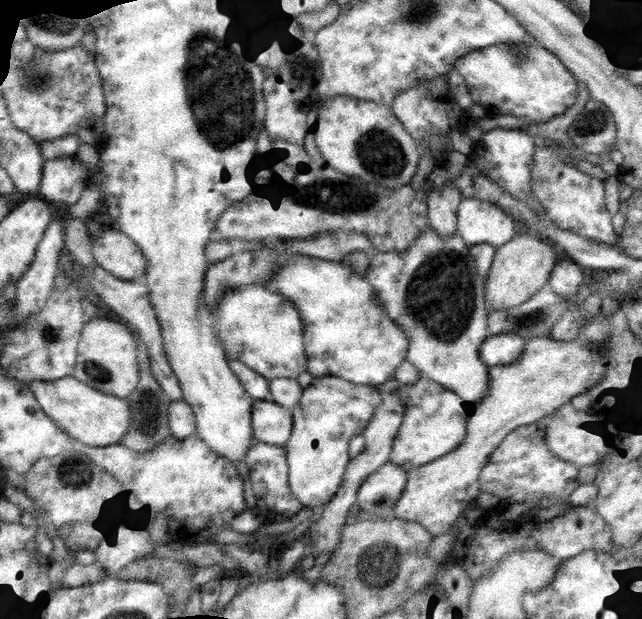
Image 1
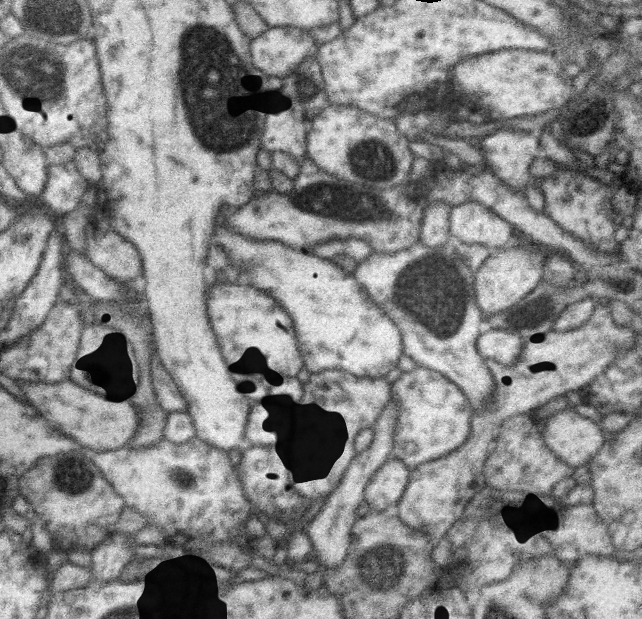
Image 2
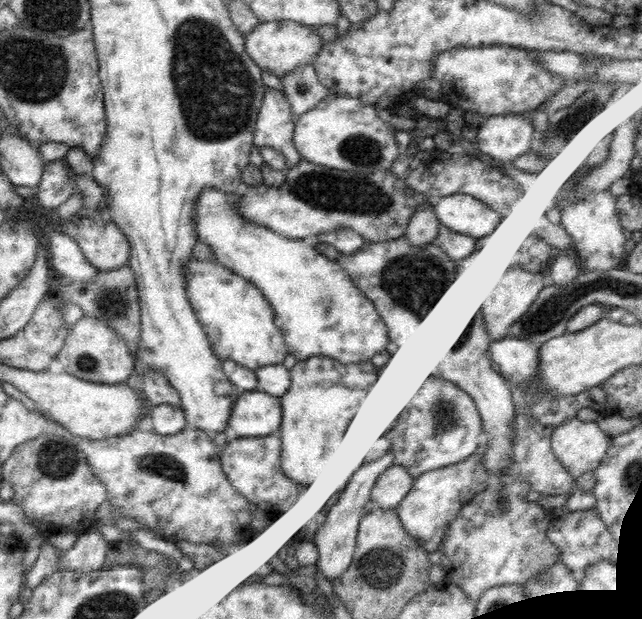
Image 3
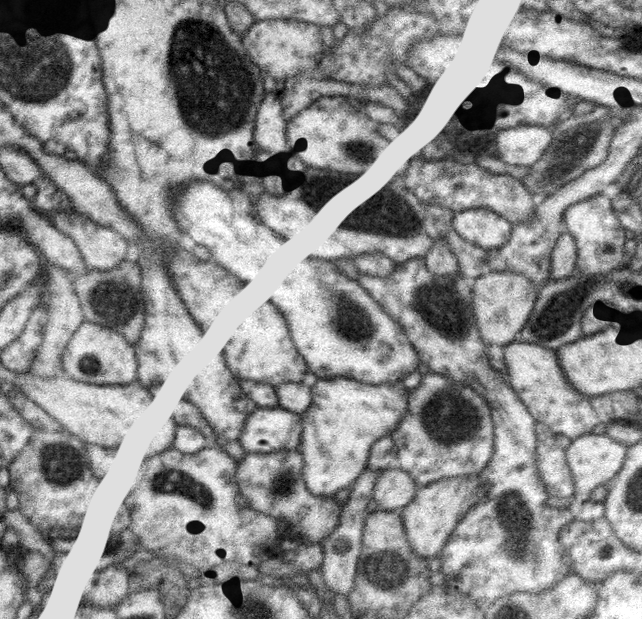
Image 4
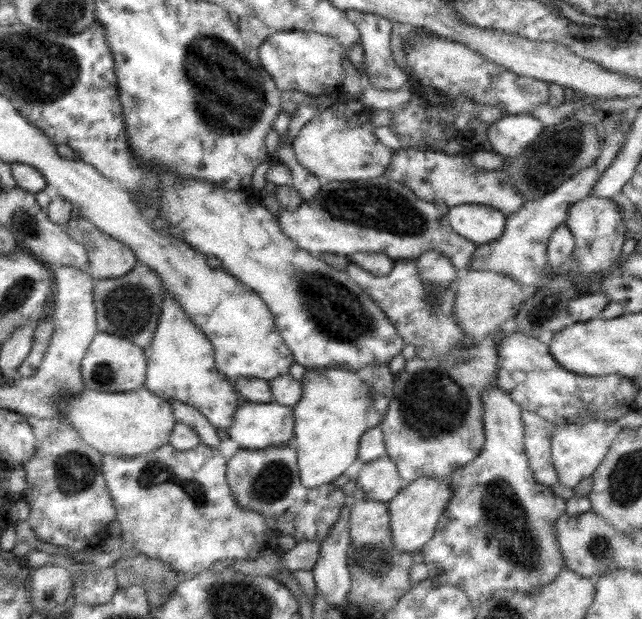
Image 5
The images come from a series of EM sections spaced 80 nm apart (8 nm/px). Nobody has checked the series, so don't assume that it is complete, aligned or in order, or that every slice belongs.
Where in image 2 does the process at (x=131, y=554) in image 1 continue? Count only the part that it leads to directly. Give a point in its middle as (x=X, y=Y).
(x=107, y=561)

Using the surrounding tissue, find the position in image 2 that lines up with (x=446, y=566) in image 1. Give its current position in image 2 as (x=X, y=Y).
(x=453, y=569)

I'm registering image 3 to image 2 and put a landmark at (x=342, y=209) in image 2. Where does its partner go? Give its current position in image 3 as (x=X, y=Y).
(x=329, y=198)

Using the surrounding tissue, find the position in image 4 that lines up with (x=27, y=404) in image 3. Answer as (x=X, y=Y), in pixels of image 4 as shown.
(x=29, y=408)

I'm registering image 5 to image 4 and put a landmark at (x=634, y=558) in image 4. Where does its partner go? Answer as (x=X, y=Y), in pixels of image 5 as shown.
(x=623, y=550)

